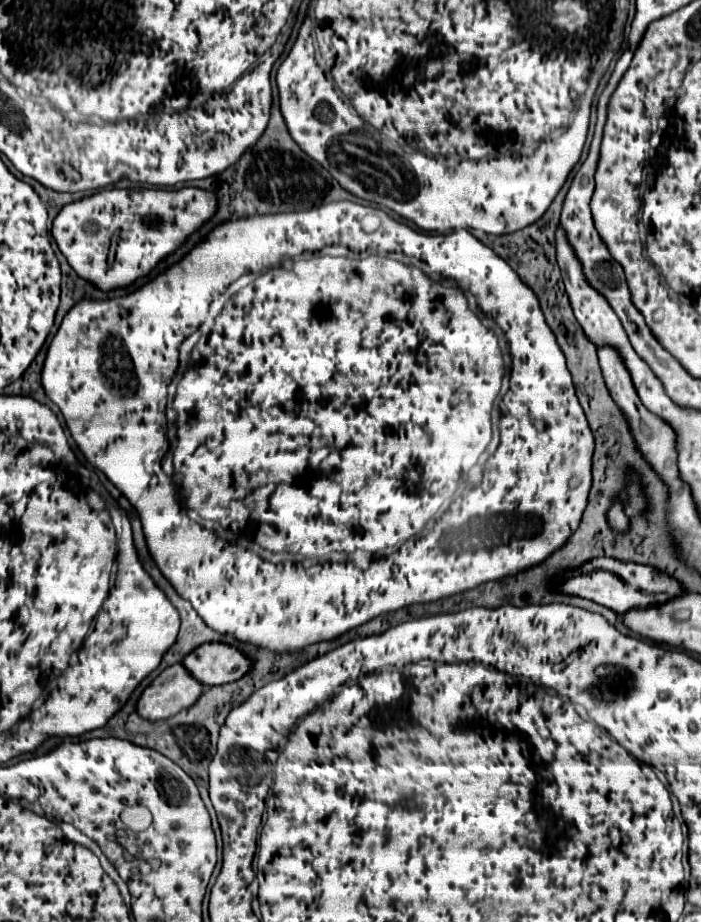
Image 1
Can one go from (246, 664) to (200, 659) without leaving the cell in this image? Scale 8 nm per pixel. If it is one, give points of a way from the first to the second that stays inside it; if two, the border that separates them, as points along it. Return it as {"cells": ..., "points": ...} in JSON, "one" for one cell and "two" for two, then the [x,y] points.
{"cells":"one","points":[[223,655]]}

